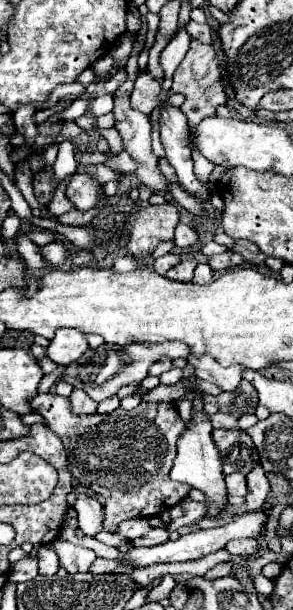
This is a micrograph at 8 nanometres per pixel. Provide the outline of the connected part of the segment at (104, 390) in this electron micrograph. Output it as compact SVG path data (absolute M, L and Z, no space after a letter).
M102 343L96 349L88 349L76 363L70 363L64 373L62 373L62 381L70 383L74 389L82 389L86 391L94 401L102 401L106 397L116 395L116 391L122 385L130 385L136 381L142 381L148 375L148 367L160 357L160 355L168 355L170 359L176 357L188 357L190 351L184 343L162 343L162 345L146 345L146 343L130 343L124 347L116 347L116 345L108 345Z

